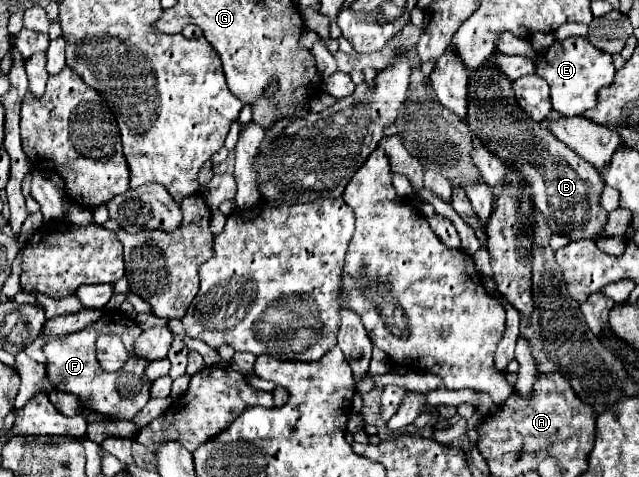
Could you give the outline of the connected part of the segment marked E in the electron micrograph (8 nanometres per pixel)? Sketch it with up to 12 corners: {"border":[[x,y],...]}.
{"border":[[587,37],[555,41],[537,59],[551,105],[581,115],[613,83],[609,53]]}

